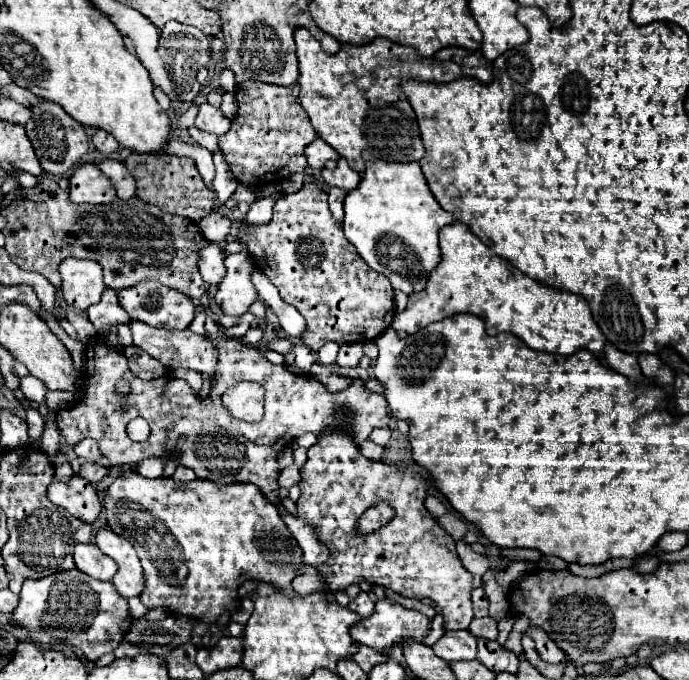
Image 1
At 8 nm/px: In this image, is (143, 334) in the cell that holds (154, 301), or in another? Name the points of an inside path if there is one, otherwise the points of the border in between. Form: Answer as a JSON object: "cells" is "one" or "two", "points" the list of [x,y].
{"cells":"two","points":[[131,320],[144,322],[144,324],[148,324],[148,326],[155,326],[156,328],[163,328],[164,330],[185,330],[186,328],[189,328]]}

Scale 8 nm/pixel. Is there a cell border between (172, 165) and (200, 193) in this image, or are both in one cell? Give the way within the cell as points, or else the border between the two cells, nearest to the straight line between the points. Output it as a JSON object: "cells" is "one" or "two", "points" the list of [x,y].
{"cells":"one","points":[[194,195]]}

